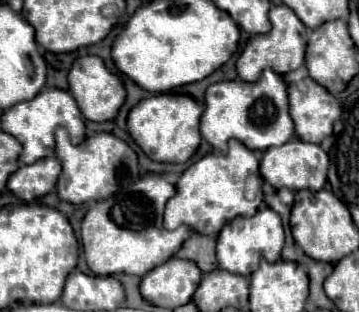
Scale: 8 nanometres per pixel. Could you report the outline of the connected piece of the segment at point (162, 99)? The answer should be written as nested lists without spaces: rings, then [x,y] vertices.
[[[157,94],[141,100],[127,118],[127,128],[135,144],[157,162],[187,162],[197,146],[201,144],[199,134],[199,118],[203,112],[203,104],[193,100],[187,94]]]

